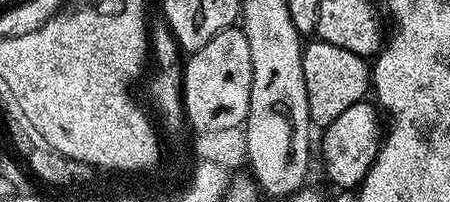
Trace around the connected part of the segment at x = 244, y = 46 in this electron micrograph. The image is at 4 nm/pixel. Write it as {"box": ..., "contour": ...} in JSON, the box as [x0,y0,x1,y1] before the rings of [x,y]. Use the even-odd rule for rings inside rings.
{"box":[183,26,252,133],"contour":[[[236,26],[222,30],[187,59],[183,65],[183,107],[187,123],[197,133],[241,127],[248,119],[252,85],[250,42],[246,34]]]}

